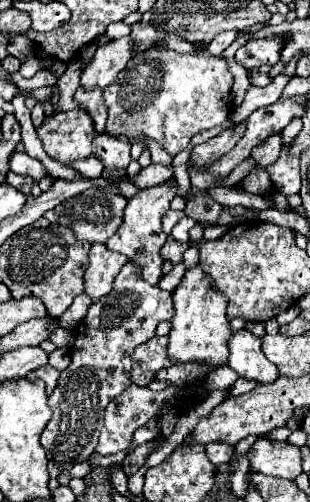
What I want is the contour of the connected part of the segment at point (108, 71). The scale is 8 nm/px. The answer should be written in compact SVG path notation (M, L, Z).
M131 38L111 40L105 46L97 48L93 60L85 66L81 74L81 88L83 90L105 90L117 80L117 74L125 68L131 60Z

